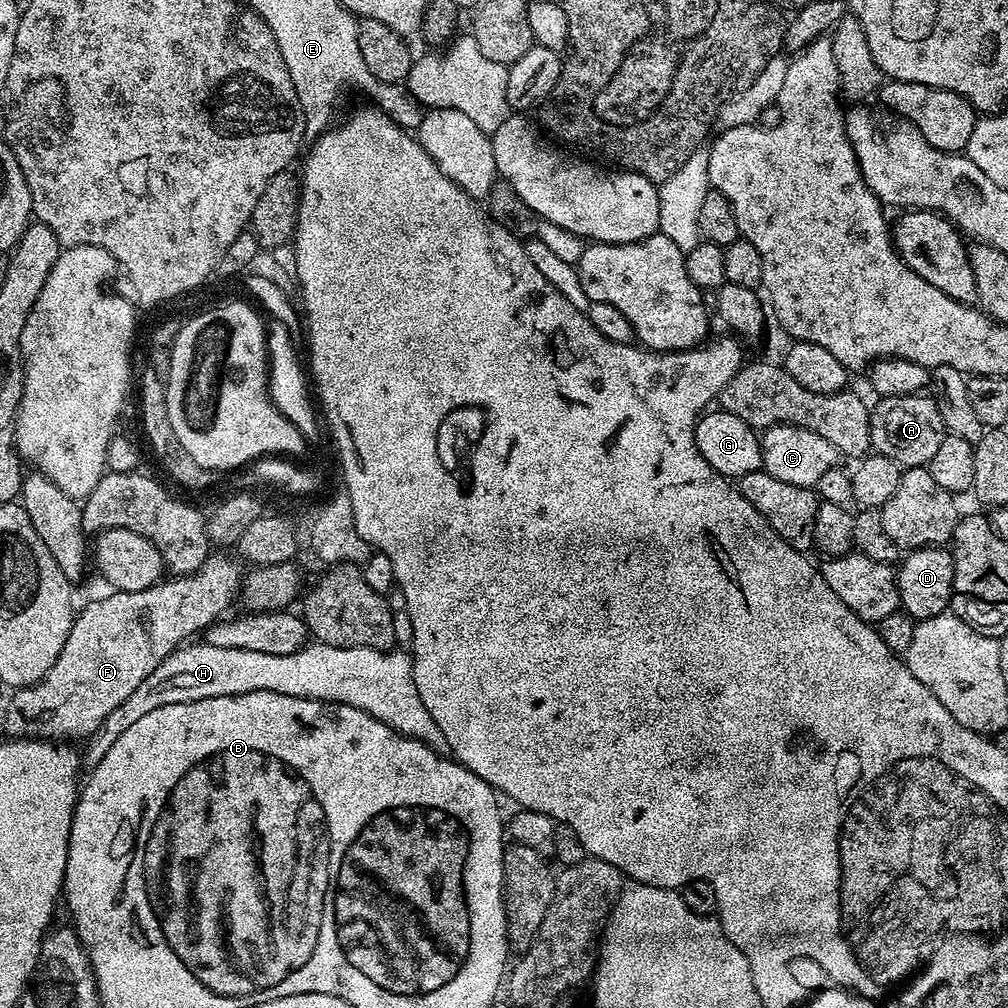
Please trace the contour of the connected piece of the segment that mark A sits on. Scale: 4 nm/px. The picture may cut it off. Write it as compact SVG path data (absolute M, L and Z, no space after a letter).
M912 393L909 396L885 396L879 403L880 409L871 413L871 447L904 468L914 468L932 460L946 435L935 399L926 394Z

